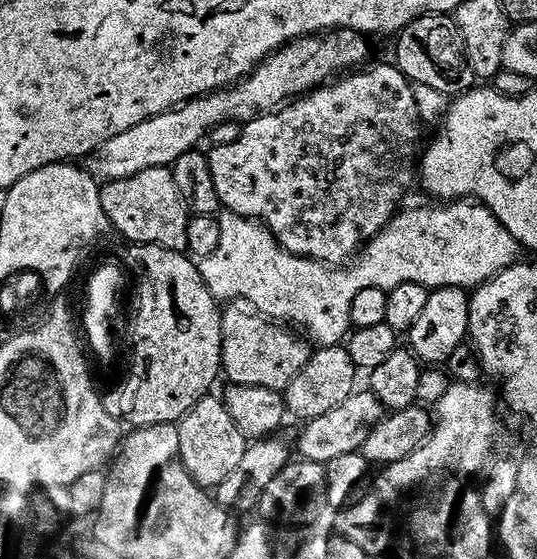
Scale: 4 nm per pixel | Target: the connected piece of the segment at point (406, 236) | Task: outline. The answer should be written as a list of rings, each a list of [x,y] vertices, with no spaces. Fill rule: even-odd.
[[[471,198],[428,203],[432,204],[425,208],[405,207],[397,211],[388,225],[380,232],[375,232],[359,249],[358,255],[347,265],[348,272],[340,272],[344,270],[337,270],[322,260],[285,252],[259,220],[249,220],[247,216],[224,210],[218,216],[218,244],[210,254],[199,257],[198,267],[217,301],[247,302],[255,311],[277,322],[293,320],[308,331],[307,339],[313,345],[340,344],[350,331],[350,302],[354,302],[354,294],[358,294],[358,290],[366,290],[366,286],[389,290],[402,283],[420,283],[429,290],[449,286],[471,290],[521,259],[521,244],[514,234],[510,234],[510,230],[506,230],[506,226],[502,226],[502,222],[498,222],[498,218],[494,218],[485,204]]]

